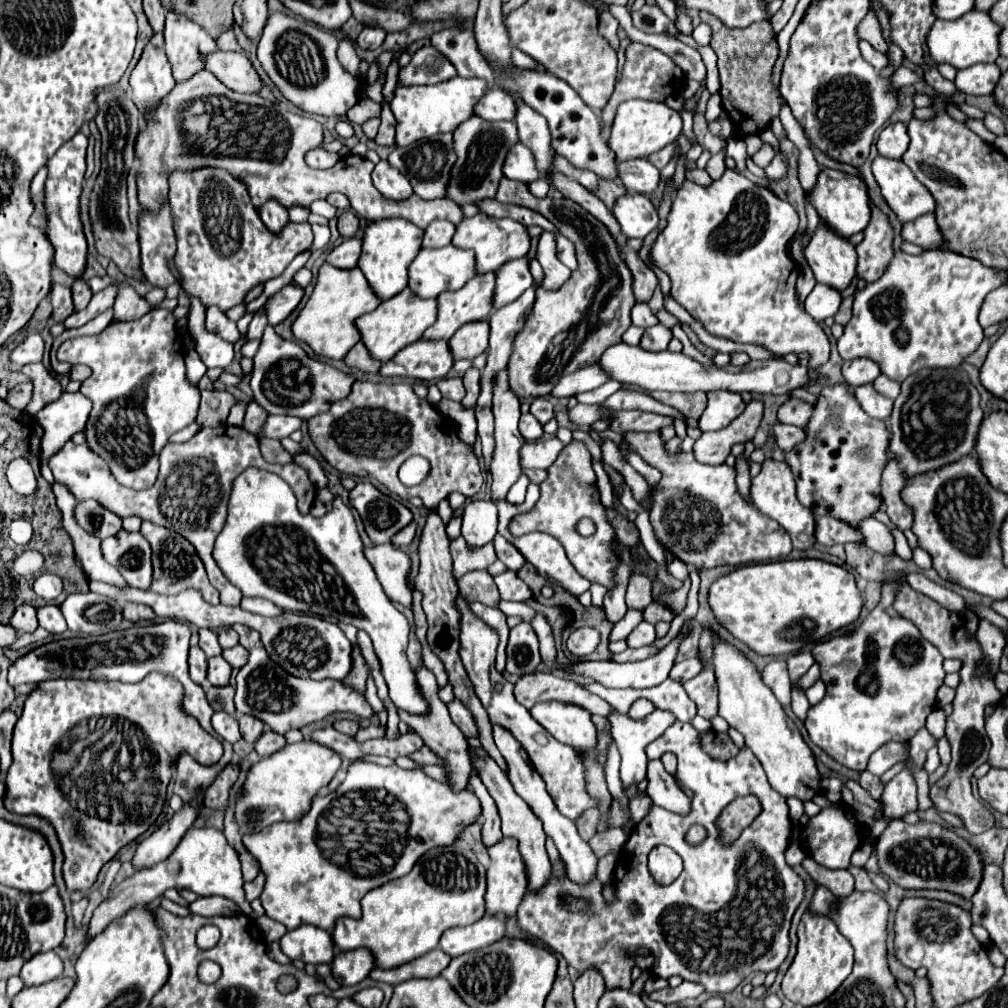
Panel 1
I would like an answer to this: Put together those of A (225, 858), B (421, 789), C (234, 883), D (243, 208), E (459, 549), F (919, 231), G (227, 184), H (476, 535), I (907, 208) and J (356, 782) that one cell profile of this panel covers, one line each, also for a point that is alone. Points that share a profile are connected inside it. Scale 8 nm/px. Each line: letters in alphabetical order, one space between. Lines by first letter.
A C
B J
D G
E
F
H
I

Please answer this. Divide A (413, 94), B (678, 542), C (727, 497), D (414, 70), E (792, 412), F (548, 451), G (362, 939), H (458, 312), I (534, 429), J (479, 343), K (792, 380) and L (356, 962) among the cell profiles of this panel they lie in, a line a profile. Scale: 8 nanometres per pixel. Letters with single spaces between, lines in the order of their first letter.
A
B C
D
E
F
G
H
I
J
K
L

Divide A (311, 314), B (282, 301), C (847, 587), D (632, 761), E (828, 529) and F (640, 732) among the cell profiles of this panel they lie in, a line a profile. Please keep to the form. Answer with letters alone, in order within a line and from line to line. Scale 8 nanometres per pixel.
A
B
C
D F
E

